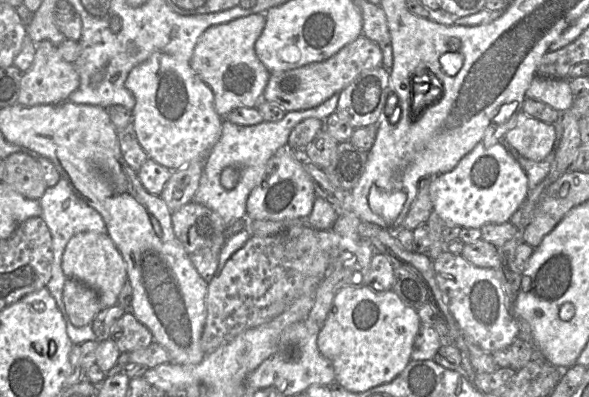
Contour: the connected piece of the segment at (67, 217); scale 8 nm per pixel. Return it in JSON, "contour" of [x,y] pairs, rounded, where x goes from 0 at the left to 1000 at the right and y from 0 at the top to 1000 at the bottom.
{"contour":[[[102,451],[100,458],[88,474],[80,474],[73,494],[65,504],[71,526],[70,549],[81,569],[90,617],[90,665],[88,693],[80,715],[80,725],[87,743],[92,748],[97,771],[112,811],[112,831],[119,856],[136,869],[146,859],[161,859],[163,844],[156,829],[156,816],[143,824],[127,824],[110,781],[110,771],[105,753],[105,736],[109,715],[114,705],[105,678],[105,650],[109,630],[117,605],[129,589],[141,584],[161,584],[161,587],[182,587],[180,564],[166,531],[146,514],[136,501],[119,474],[115,458],[110,451]]]}

